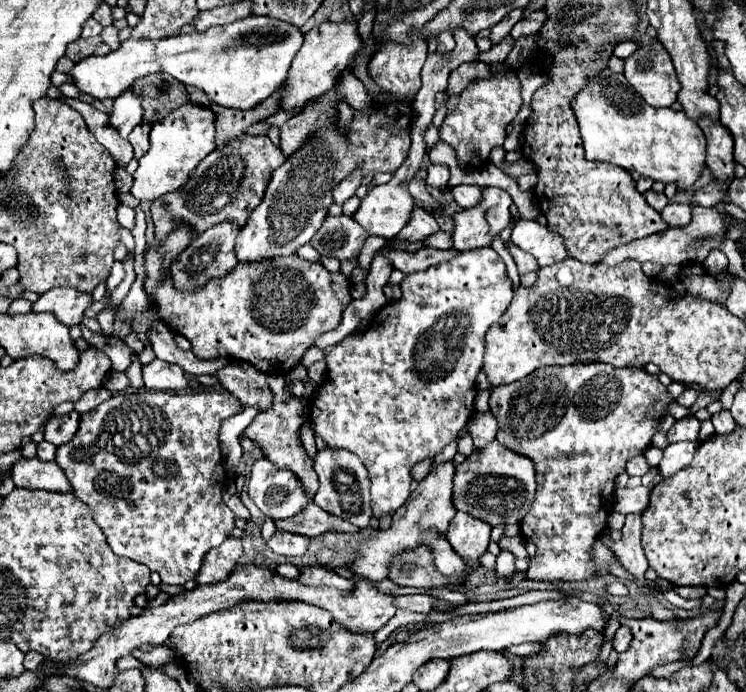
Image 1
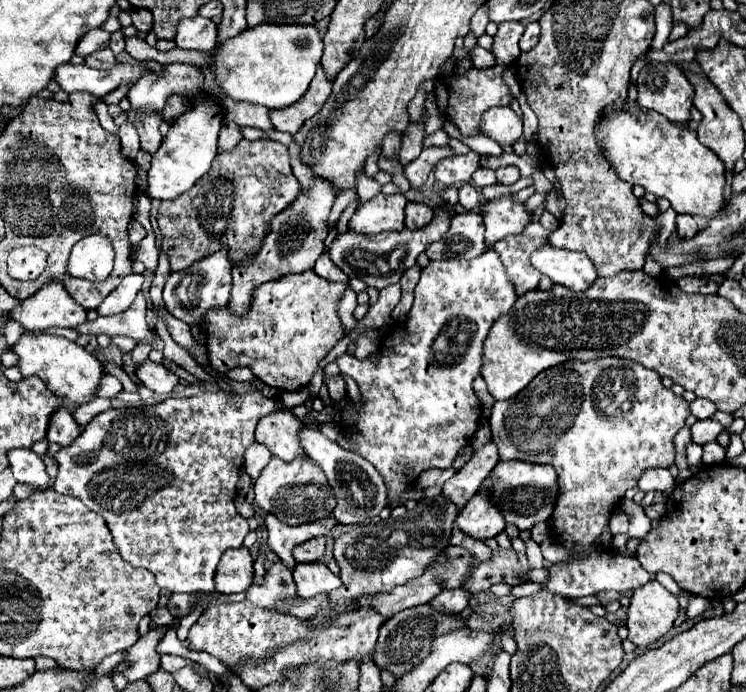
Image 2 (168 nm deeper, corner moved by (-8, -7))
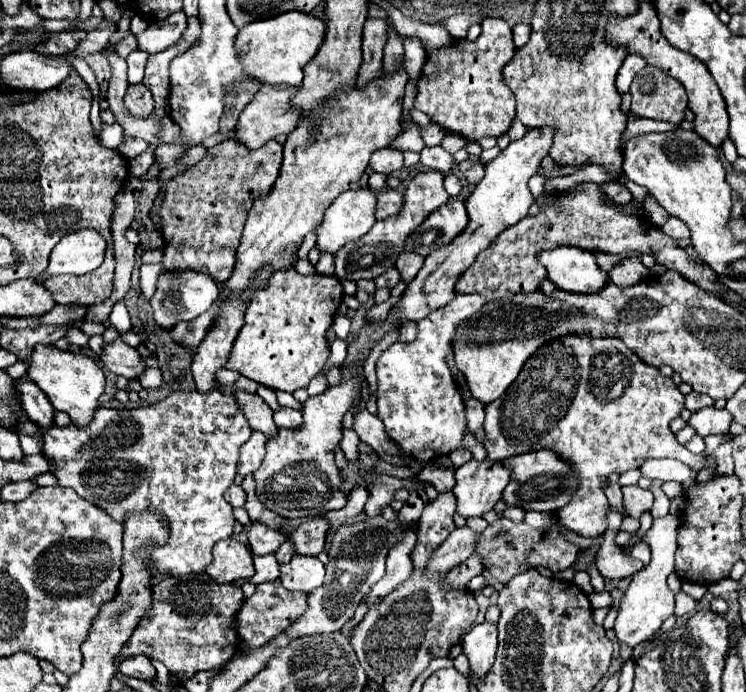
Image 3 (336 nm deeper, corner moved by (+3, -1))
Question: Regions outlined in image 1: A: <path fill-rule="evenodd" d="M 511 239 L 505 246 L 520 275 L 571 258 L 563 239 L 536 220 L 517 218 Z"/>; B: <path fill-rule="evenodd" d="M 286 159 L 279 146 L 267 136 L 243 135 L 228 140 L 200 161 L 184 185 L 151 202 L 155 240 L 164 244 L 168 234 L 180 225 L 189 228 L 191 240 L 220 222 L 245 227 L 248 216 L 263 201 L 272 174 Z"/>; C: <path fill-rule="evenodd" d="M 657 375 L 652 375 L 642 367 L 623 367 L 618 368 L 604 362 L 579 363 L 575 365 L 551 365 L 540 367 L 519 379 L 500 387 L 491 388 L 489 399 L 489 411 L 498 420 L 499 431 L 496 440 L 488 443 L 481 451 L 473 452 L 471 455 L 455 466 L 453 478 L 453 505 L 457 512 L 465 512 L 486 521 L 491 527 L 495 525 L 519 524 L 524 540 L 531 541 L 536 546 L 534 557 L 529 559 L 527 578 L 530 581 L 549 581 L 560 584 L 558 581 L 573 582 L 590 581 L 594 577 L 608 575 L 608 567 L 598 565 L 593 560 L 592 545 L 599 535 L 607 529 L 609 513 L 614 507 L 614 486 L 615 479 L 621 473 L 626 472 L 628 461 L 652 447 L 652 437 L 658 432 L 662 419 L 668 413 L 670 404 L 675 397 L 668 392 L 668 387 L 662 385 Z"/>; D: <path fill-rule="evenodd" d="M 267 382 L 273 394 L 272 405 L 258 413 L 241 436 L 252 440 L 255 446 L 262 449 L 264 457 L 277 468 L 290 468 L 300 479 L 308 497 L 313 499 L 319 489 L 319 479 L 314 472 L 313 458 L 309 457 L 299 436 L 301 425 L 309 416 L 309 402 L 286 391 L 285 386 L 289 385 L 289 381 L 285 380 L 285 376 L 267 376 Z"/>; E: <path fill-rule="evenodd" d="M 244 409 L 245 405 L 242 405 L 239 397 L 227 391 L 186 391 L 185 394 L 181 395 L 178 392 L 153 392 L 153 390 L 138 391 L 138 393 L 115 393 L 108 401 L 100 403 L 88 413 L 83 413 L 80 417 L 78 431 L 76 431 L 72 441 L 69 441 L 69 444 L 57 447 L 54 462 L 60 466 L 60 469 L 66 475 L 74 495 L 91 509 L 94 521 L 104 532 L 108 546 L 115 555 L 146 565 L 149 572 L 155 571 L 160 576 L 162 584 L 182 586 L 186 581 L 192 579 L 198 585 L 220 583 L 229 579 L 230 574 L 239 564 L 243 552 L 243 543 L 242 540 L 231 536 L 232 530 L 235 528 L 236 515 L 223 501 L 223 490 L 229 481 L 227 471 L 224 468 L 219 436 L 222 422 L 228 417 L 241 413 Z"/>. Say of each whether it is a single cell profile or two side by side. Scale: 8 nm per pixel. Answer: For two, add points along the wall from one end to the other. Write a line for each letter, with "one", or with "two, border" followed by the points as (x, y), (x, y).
A: two, border (511, 242), (530, 254), (540, 267)
B: one
C: two, border (496, 440), (514, 452), (526, 456), (535, 469), (534, 497), (528, 511), (518, 523)
D: one
E: two, border (231, 536), (228, 536), (217, 546), (213, 547), (203, 557), (195, 580)

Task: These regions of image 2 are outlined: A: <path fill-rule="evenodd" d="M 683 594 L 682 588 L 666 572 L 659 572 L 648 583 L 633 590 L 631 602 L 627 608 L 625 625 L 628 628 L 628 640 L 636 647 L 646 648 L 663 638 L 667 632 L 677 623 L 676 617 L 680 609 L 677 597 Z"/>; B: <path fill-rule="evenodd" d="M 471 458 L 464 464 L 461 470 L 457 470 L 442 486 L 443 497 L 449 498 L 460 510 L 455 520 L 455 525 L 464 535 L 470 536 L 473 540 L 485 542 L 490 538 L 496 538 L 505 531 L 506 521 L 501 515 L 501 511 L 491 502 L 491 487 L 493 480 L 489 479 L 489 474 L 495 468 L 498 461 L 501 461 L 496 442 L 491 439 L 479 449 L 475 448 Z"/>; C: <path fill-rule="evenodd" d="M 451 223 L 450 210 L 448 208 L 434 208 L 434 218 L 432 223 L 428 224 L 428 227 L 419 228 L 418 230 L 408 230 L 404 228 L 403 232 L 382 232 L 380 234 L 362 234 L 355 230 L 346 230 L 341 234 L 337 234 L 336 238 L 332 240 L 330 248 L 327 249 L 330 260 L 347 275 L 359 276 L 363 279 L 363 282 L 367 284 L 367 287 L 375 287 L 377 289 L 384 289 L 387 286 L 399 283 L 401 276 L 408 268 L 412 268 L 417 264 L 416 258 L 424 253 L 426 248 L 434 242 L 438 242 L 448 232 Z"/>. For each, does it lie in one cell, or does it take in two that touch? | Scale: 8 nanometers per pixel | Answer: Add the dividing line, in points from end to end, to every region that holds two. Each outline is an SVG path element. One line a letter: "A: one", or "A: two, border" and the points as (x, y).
A: two, border (652, 577), (659, 581), (676, 598)
B: two, border (488, 479), (480, 485), (480, 488), (460, 510)
C: one

